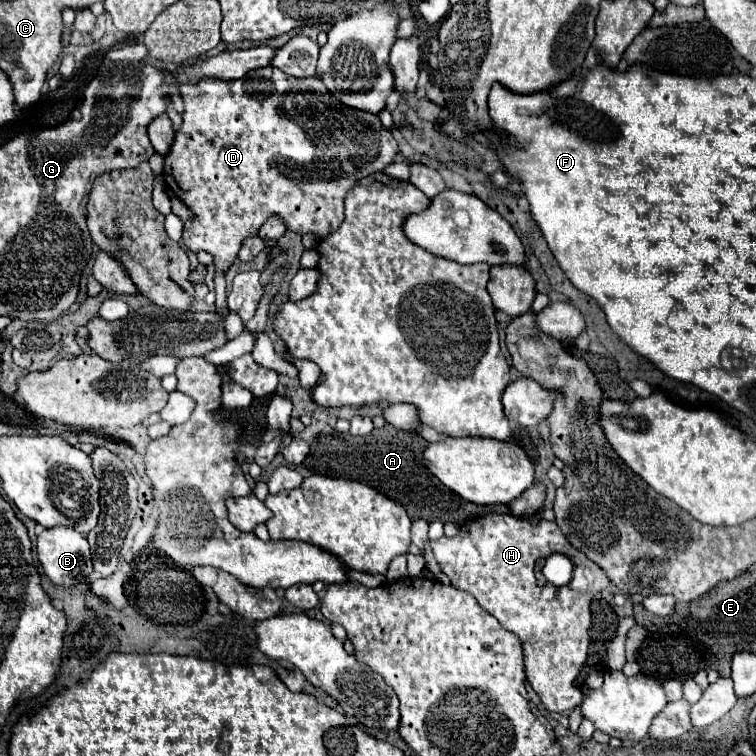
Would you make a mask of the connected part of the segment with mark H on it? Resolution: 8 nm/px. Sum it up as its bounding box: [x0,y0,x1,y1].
[431,513,609,713]

